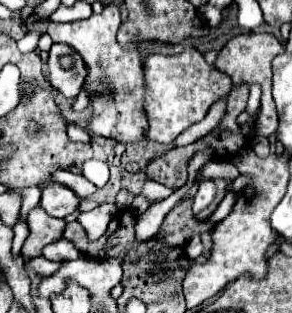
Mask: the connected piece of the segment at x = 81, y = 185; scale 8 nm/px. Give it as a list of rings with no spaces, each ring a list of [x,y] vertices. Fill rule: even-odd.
[[[56,171],[52,177],[48,177],[48,181],[42,183],[42,187],[50,185],[50,183],[62,183],[68,189],[72,189],[78,197],[90,197],[96,191],[96,187],[84,175],[78,175],[72,171]]]

